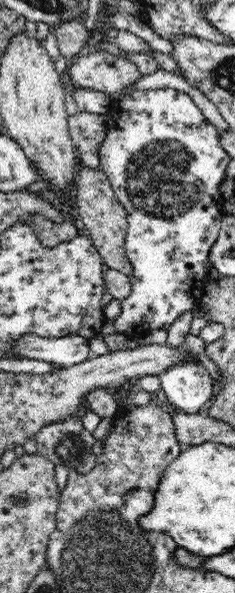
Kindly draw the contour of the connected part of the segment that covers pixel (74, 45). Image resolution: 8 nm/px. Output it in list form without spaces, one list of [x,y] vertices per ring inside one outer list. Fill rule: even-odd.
[[[81,18],[61,20],[52,28],[58,40],[60,54],[65,58],[76,57],[83,52],[84,46],[90,39],[90,32],[83,25]]]

